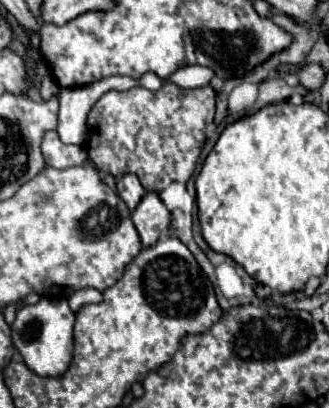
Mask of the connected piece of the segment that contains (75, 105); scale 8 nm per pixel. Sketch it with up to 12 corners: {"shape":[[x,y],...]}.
{"shape":[[110,76],[60,90],[58,134],[64,144],[86,142],[86,114],[108,90],[138,80]]}

